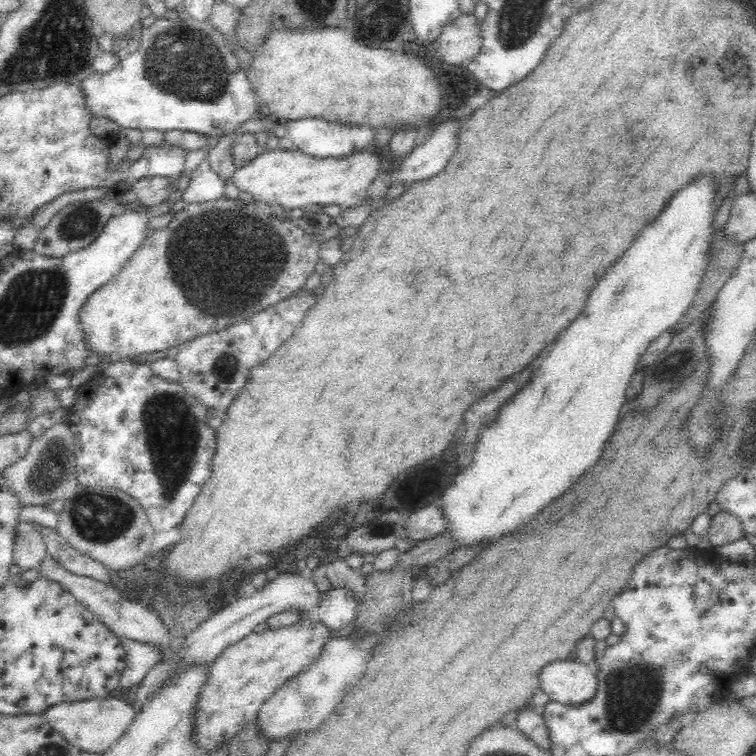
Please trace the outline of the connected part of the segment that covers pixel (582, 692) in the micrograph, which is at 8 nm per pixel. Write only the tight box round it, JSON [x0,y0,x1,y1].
[541,662,598,707]

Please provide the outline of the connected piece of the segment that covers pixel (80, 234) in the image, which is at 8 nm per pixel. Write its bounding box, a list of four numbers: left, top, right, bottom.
[30,200,117,258]

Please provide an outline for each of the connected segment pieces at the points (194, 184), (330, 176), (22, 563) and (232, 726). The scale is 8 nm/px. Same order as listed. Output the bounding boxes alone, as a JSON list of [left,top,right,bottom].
[[182,157,224,202],[234,145,384,211],[11,521,46,570],[197,611,338,750]]

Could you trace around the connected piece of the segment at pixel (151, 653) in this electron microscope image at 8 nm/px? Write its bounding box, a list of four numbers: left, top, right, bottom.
[119,639,163,690]

